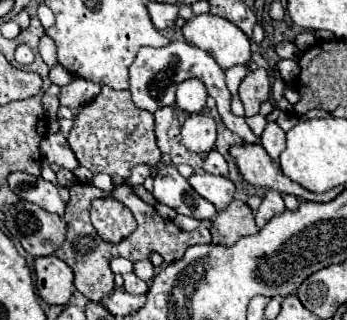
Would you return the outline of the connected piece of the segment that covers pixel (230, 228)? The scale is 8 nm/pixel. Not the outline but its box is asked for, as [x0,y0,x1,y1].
[210,199,258,247]

